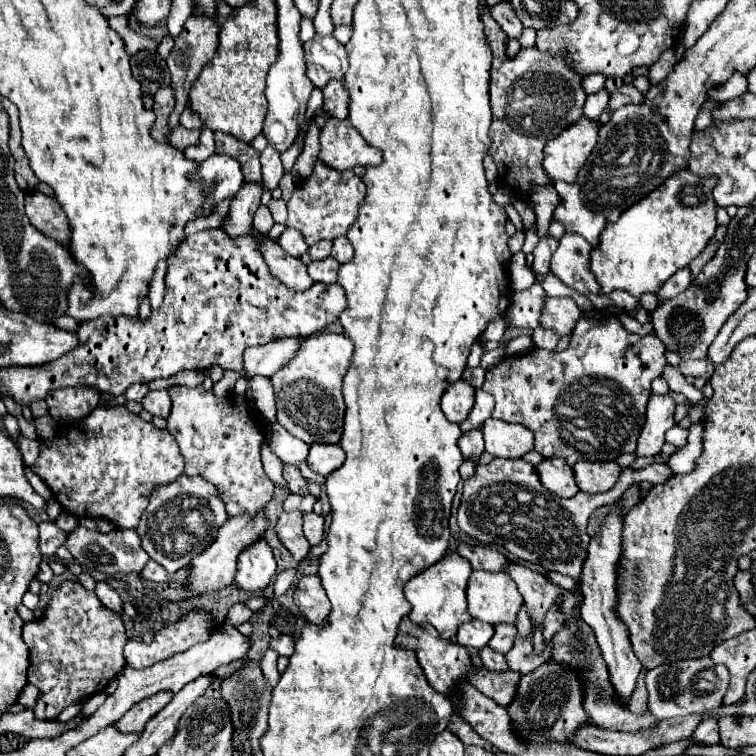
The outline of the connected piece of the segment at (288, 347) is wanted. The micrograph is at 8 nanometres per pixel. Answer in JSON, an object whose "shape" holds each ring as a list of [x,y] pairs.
{"shape":[[[286,337],[286,339],[270,341],[266,345],[248,347],[244,351],[244,369],[248,377],[274,375],[280,367],[284,367],[286,363],[290,363],[290,359],[294,359],[300,343],[302,339],[298,337]]]}

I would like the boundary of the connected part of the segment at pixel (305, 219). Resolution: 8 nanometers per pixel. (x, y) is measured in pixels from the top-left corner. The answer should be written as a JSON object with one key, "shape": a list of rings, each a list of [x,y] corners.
{"shape":[[[316,159],[312,173],[296,185],[292,197],[288,201],[288,221],[286,227],[294,227],[302,231],[306,243],[314,245],[320,239],[336,239],[348,233],[348,229],[356,223],[358,211],[364,199],[364,183],[354,171],[334,171],[326,167],[320,159]]]}

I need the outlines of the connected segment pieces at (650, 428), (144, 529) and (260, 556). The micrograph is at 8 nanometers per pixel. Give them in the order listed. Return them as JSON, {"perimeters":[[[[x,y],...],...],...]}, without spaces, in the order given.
{"perimeters":[[[[650,395],[650,403],[646,409],[646,425],[638,437],[638,447],[636,455],[658,455],[662,445],[664,445],[664,433],[676,423],[674,421],[674,411],[676,411],[676,401],[666,395]]],[[[180,475],[176,481],[156,487],[150,495],[150,503],[142,513],[142,519],[136,527],[142,549],[160,563],[168,573],[190,565],[190,561],[200,555],[216,539],[218,529],[228,521],[224,503],[218,495],[218,489],[200,477]]],[[[260,539],[238,557],[238,573],[234,581],[246,591],[258,591],[264,589],[274,575],[276,559],[272,547],[266,543],[266,539]]]]}

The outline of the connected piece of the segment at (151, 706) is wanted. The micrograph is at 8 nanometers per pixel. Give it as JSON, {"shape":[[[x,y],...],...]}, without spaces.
{"shape":[[[160,691],[158,695],[152,695],[140,703],[136,703],[120,721],[116,721],[116,727],[124,733],[138,733],[144,729],[150,717],[154,717],[162,707],[166,707],[172,699],[172,691]]]}

